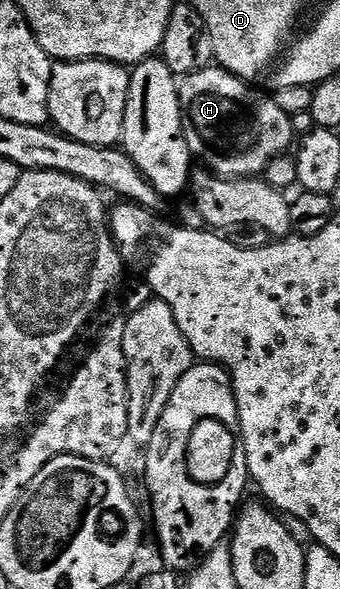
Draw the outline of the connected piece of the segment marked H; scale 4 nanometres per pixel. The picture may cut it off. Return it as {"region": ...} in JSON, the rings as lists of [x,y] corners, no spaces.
{"region":[[[204,68],[184,77],[179,85],[182,126],[190,156],[200,163],[202,160],[210,173],[227,180],[257,178],[274,158],[286,155],[294,147],[292,119],[279,110],[276,99],[264,96],[257,86],[240,80],[226,68]]]}

